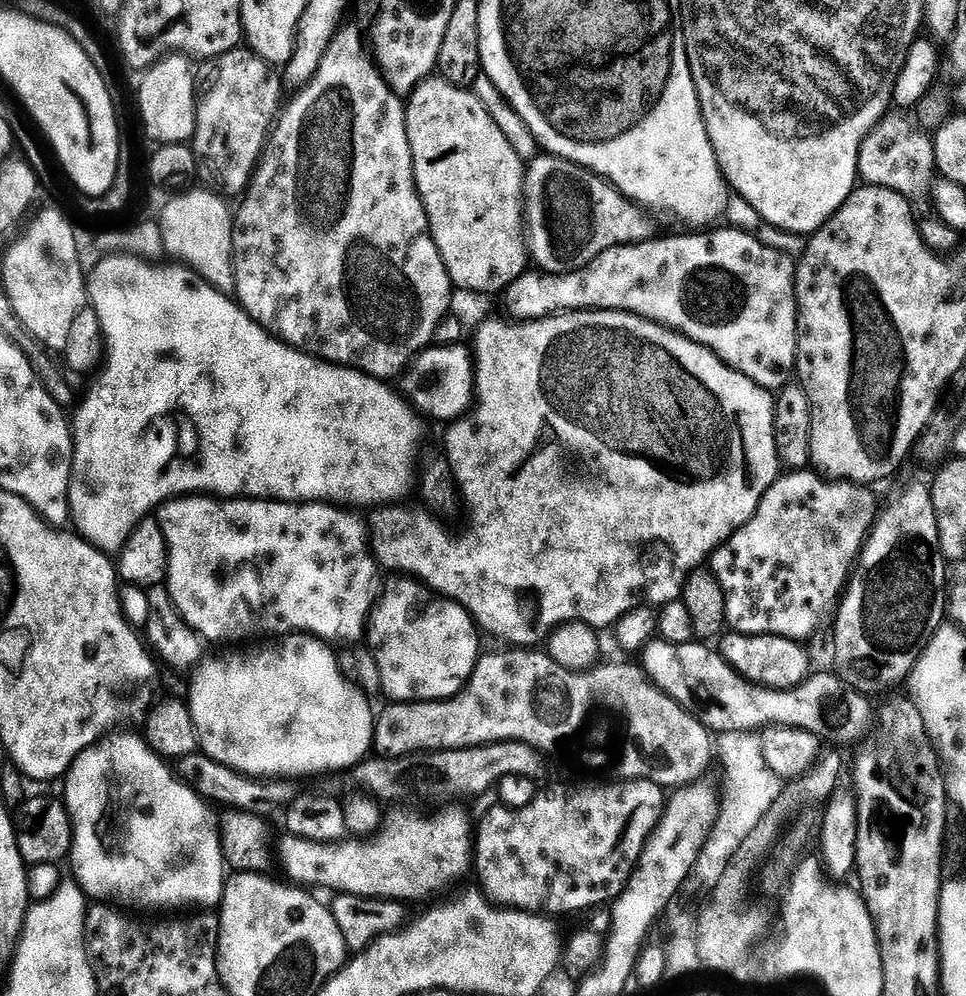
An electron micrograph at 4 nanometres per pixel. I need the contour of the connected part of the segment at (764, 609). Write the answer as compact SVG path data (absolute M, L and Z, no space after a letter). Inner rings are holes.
M792 470L787 474L781 475L779 480L773 482L770 490L766 490L766 494L762 498L758 510L750 518L750 522L746 522L741 526L710 557L712 573L718 578L722 590L726 594L727 627L733 633L740 633L744 636L780 636L782 639L807 642L806 640L810 639L827 620L831 621L834 613L837 611L838 601L842 596L842 589L847 585L850 573L853 571L852 563L854 565L857 563L864 542L868 539L868 533L871 532L873 524L876 523L878 503L876 504L876 496L872 492L875 491L871 487L851 482L841 482L835 478L828 479L816 470Z

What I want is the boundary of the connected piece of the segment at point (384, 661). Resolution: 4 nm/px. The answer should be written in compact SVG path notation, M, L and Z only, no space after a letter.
M418 582L404 583L408 584L396 584L392 592L385 591L382 601L370 617L370 640L372 636L373 642L376 643L374 655L378 662L378 670L382 674L383 695L393 696L396 699L393 701L396 702L449 700L463 690L480 662L482 649L478 625L468 613L468 609L462 605L437 596L432 589Z

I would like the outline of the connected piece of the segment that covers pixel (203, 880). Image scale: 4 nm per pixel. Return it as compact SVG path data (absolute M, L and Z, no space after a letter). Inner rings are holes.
M109 734L104 737L103 740L100 740L99 743L94 746L90 746L86 750L82 750L82 754L78 754L78 758L74 758L74 762L71 766L68 767L68 775L63 777L62 785L64 784L64 796L62 795L63 803L66 805L68 809L69 818L72 820L72 851L70 855L70 863L72 862L72 868L76 873L74 873L74 879L77 884L80 885L82 891L84 891L85 897L89 901L92 902L107 902L112 906L123 906L125 909L128 908L192 908L188 910L212 910L223 901L224 899L224 882L226 879L226 871L224 872L224 868L226 869L226 861L224 859L224 846L222 843L222 832L218 827L218 820L215 820L212 817L213 809L209 807L206 803L204 797L199 796L190 785L185 784L183 780L180 779L179 775L175 771L172 772L168 769L169 761L165 759L165 757L156 755L155 752L152 751L148 746L147 739L141 738L140 740L136 736L116 736L117 734Z

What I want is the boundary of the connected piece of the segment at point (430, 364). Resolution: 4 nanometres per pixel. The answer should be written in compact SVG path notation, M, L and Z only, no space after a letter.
M463 343L429 346L412 359L399 381L401 384L398 388L404 400L417 413L428 412L432 420L455 422L465 415L464 408L473 407L476 393L476 365L473 353L469 349L467 352L464 347Z

